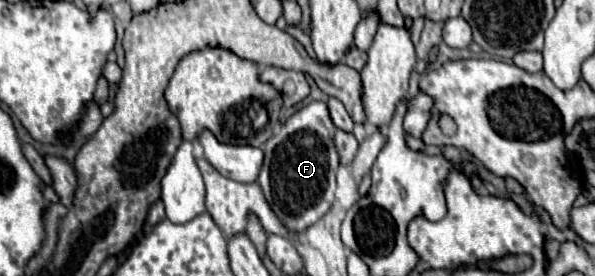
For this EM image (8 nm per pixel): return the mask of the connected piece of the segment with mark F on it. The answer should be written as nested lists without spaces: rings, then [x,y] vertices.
[[[307,104],[287,118],[281,130],[271,136],[263,148],[265,160],[257,182],[271,210],[293,234],[301,234],[315,224],[333,204],[335,174],[339,168],[339,154],[333,136],[335,126],[329,118],[327,104]]]

